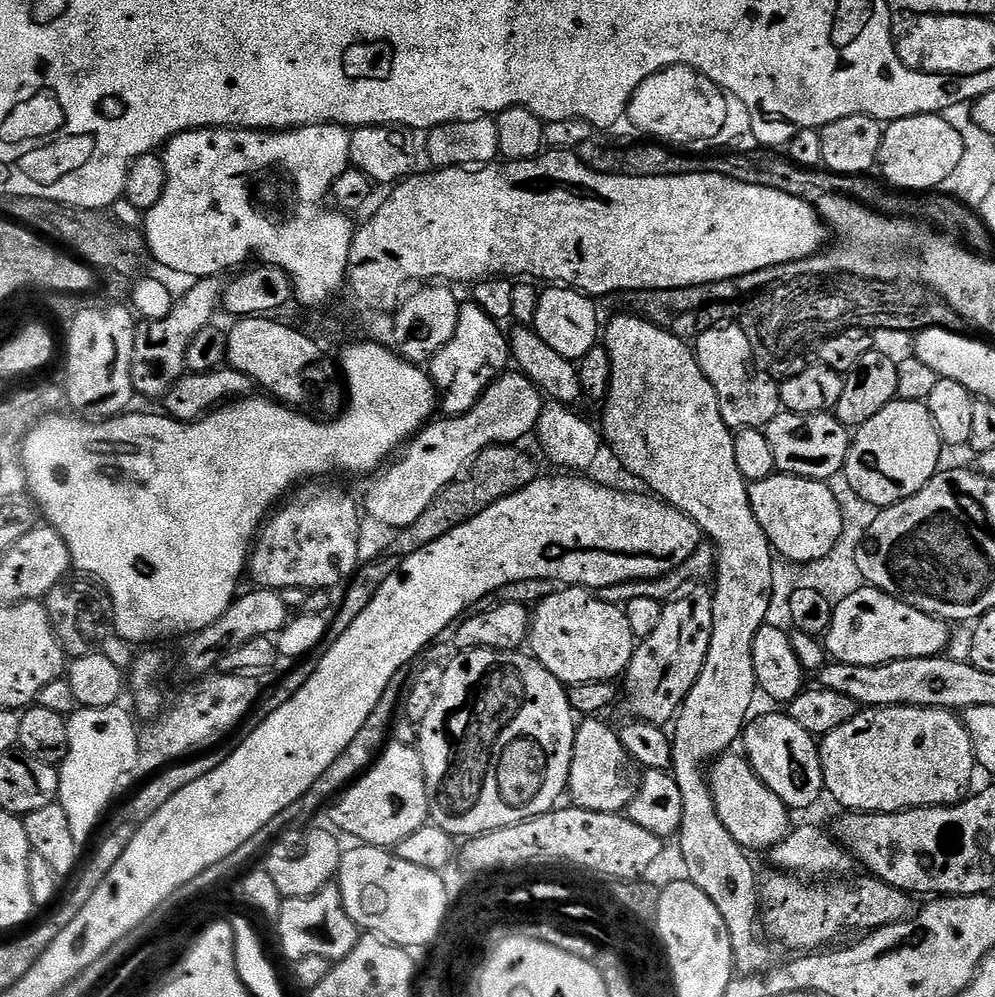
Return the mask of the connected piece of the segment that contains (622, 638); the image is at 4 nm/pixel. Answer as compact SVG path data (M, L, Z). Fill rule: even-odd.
M564 586L556 591L560 592L550 593L531 613L531 655L565 686L623 677L638 643L630 630L627 611L621 605L619 608L608 600L599 600L599 595L587 588Z

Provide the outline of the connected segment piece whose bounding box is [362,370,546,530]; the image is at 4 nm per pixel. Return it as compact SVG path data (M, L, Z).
M518 370L505 372L484 391L482 398L478 398L478 402L466 414L433 419L403 445L395 459L371 477L372 485L369 486L364 500L362 496L363 511L367 515L369 512L378 523L385 524L386 527L392 528L391 530L410 526L410 522L418 522L418 517L425 512L426 506L430 506L436 495L482 450L492 448L496 444L516 446L524 442L520 440L526 439L528 435L531 437L536 431L536 424L545 403L544 393L534 386L534 382L530 382L530 378L526 378Z

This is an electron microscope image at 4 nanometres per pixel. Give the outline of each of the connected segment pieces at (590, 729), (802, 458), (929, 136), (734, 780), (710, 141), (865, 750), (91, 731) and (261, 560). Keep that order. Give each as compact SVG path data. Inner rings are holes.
M584 718L577 723L576 737L574 738L574 754L570 762L570 774L568 775L567 795L572 795L571 803L578 808L594 810L598 812L623 813L628 803L638 794L642 769L633 760L630 753L622 746L619 731L604 721L604 718Z
M780 411L767 426L770 450L774 450L776 472L811 480L831 481L839 477L848 461L850 432L832 412L794 414Z
M940 114L930 116L911 116L905 120L891 121L884 129L884 141L880 147L880 159L878 161L879 171L883 179L887 181L893 189L911 190L920 194L925 190L939 189L944 178L948 178L956 167L962 162L963 142L959 137L959 131L954 130L949 123L944 122Z
M725 754L715 761L710 768L710 783L714 806L718 810L718 818L722 818L722 826L730 830L734 842L738 842L746 850L764 848L771 850L775 844L787 838L790 831L788 816L790 809L784 805L761 780L752 763L743 754Z
M674 62L670 63L670 68L658 70L656 74L650 72L648 77L642 81L642 86L634 90L630 98L630 122L626 122L626 127L640 131L644 138L651 138L665 146L671 146L676 150L683 150L688 154L708 154L713 150L728 150L733 146L738 146L740 138L740 118L738 114L742 112L742 96L734 94L732 89L724 88L715 76L708 75L708 80L700 78L694 72L684 70L686 62L678 62L678 68L674 70Z
M864 708L857 711L846 726L838 726L838 730L823 737L819 746L827 795L832 795L844 807L842 809L853 813L902 812L908 808L961 803L969 791L972 771L978 768L972 739L963 719L947 708Z
M119 703L101 708L77 707L76 711L67 717L70 750L66 754L64 763L58 768L60 773L60 799L58 802L66 810L66 818L70 818L70 831L73 832L74 842L78 846L84 846L88 835L95 830L100 815L107 810L108 803L116 796L116 787L119 786L120 779L123 776L131 777L136 770L138 742L140 741L138 724L129 709L128 713L126 709L120 707Z
M312 482L304 486L309 488L301 487L293 491L287 503L277 507L265 519L250 549L246 565L247 575L252 575L253 585L273 590L336 587L339 589L355 577L362 564L362 512L358 507L357 497L355 500L350 493L343 492L336 484L324 483L328 482Z

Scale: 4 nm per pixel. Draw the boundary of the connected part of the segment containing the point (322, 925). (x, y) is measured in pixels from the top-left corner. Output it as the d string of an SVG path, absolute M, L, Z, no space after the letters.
M335 883L327 884L318 894L306 898L285 899L280 906L280 913L274 917L276 936L280 939L280 948L289 962L301 960L303 956L326 958L335 962L346 958L350 950L360 940L362 932L346 914L342 894Z

